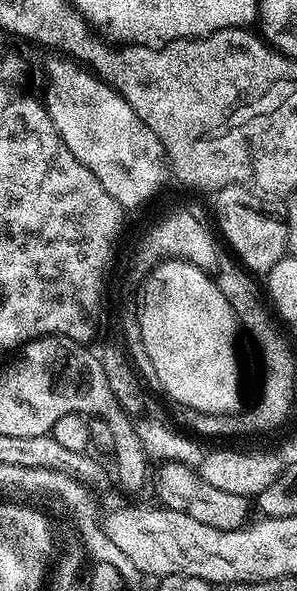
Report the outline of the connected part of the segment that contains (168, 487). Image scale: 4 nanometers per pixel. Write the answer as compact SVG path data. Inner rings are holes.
M166 461L158 467L161 468L157 472L155 470L152 472L151 487L153 483L153 491L157 494L156 502L160 506L171 509L175 513L187 513L187 517L192 517L193 520L202 522L203 525L224 531L242 527L250 518L251 503L246 496L239 493L227 493L224 489L203 481L198 468Z

